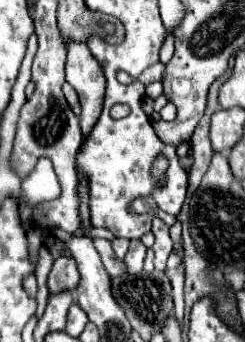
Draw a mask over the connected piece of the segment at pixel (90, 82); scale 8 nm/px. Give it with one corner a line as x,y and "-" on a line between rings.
66,42
66,48
68,48
66,80
76,88
80,96
82,112
78,118
80,118
80,128
82,128
82,140
88,140
88,134
92,132
102,112
106,82
104,82
100,64
92,58
86,44

